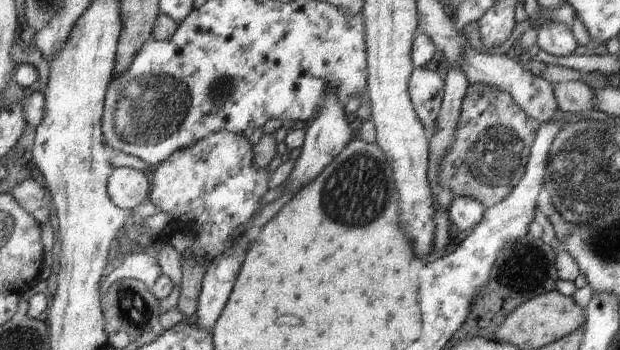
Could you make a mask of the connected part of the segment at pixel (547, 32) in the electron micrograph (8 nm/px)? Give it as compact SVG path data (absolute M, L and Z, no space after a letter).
M545 22L536 31L536 44L547 54L563 57L575 53L578 43L569 26L561 22Z

